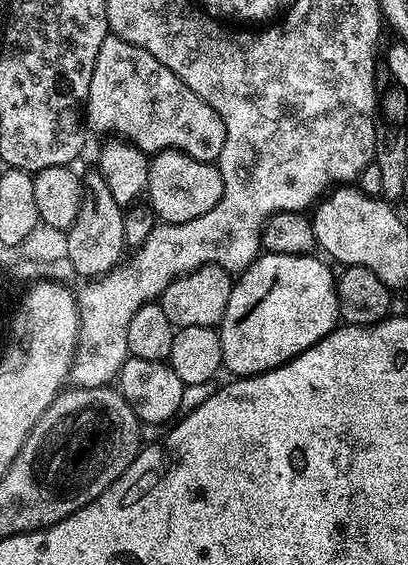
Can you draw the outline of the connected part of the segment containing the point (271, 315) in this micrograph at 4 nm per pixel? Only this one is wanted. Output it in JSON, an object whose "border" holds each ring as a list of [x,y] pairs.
{"border":[[[263,253],[255,258],[248,269],[242,270],[234,278],[229,295],[229,307],[225,307],[225,315],[218,326],[219,338],[221,339],[221,351],[223,352],[223,364],[226,372],[231,372],[236,378],[255,377],[259,373],[267,373],[271,369],[276,369],[278,365],[284,365],[286,361],[291,361],[297,355],[301,355],[306,349],[312,349],[325,335],[329,335],[332,329],[336,328],[340,320],[339,304],[335,294],[336,274],[331,273],[332,266],[326,260],[318,261],[315,255],[277,255],[276,253]]]}

